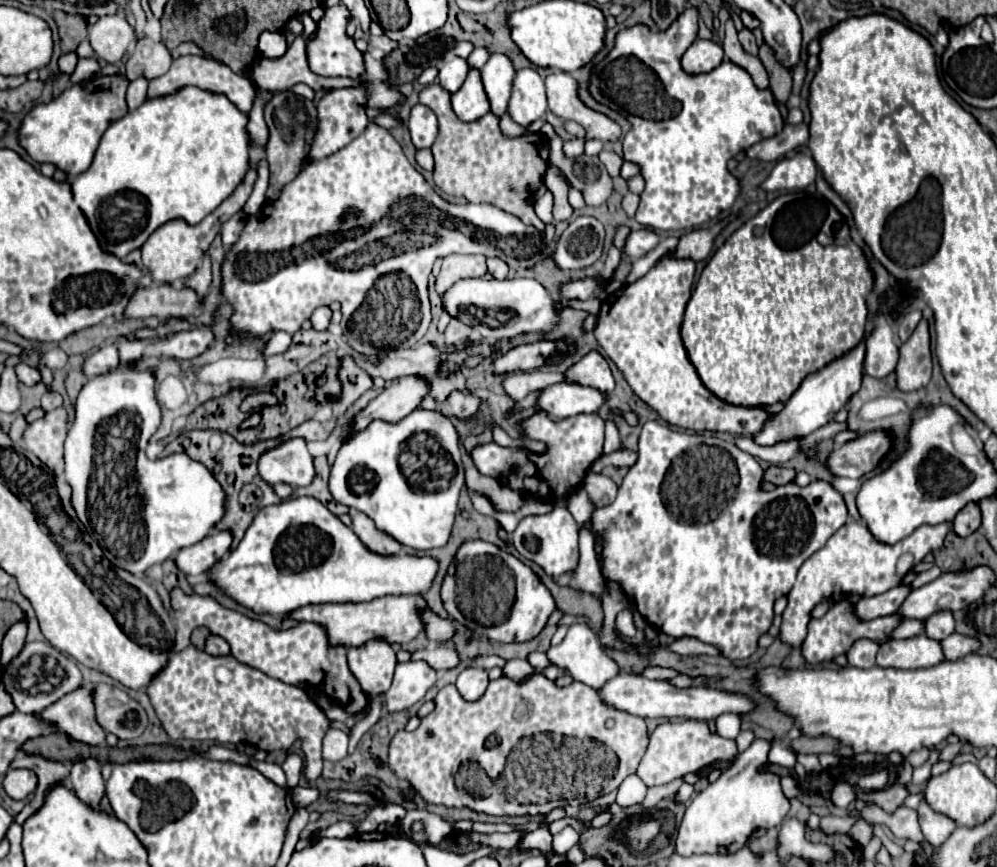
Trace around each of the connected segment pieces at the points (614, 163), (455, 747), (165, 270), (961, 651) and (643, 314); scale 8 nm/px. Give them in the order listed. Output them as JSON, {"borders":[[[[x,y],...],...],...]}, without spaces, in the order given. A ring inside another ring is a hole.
{"borders":[[[[601,151],[597,157],[607,167],[607,171],[609,171],[611,177],[617,177],[619,175],[619,169],[621,169],[621,163],[623,163],[623,159],[619,155],[615,155],[613,151]]],[[[503,675],[497,681],[491,681],[485,695],[475,703],[463,701],[455,685],[445,685],[435,695],[433,701],[435,701],[435,709],[421,719],[419,727],[413,733],[407,731],[395,733],[395,737],[389,743],[387,763],[389,769],[397,775],[397,779],[409,781],[411,787],[427,803],[435,803],[443,807],[469,807],[471,811],[477,813],[511,815],[511,817],[541,815],[541,813],[549,813],[555,807],[561,807],[563,801],[551,801],[545,805],[519,805],[517,801],[505,799],[501,795],[475,799],[481,797],[483,793],[493,793],[493,789],[497,789],[497,775],[505,767],[505,757],[521,737],[525,739],[521,739],[511,749],[505,769],[509,769],[509,765],[525,765],[525,745],[541,745],[541,733],[561,733],[579,739],[589,737],[605,743],[619,757],[619,767],[617,767],[617,775],[607,783],[603,793],[615,791],[625,777],[637,771],[637,765],[649,743],[647,727],[641,717],[607,707],[595,689],[589,689],[589,685],[583,685],[579,681],[573,681],[569,687],[557,687],[551,679],[543,675],[533,675],[523,683],[515,683]],[[489,735],[499,735],[501,745],[487,749],[485,739]],[[465,759],[477,761],[487,771],[489,777],[483,775],[477,767],[469,769],[469,765],[461,765]]],[[[249,161],[249,169],[247,169],[247,175],[245,175],[245,181],[233,191],[231,197],[227,197],[211,215],[207,215],[201,223],[197,225],[187,225],[185,221],[181,219],[175,219],[175,221],[169,221],[165,225],[161,225],[147,241],[145,245],[141,247],[141,257],[143,257],[143,269],[147,271],[147,275],[157,281],[157,283],[173,283],[177,279],[183,279],[183,277],[189,277],[197,263],[201,261],[201,257],[207,253],[211,241],[217,237],[219,233],[219,227],[223,221],[227,221],[233,213],[239,213],[245,205],[245,201],[249,199],[251,195],[251,189],[253,189],[253,183],[257,179],[257,161]]],[[[953,633],[949,637],[945,637],[941,643],[941,649],[945,653],[945,659],[949,661],[955,661],[955,659],[961,659],[963,655],[967,653],[973,653],[977,651],[979,647],[979,641],[977,639],[971,639],[971,637],[965,637],[965,635],[959,635],[959,633]]],[[[665,255],[643,279],[603,299],[593,335],[633,393],[667,423],[689,431],[727,431],[731,435],[753,437],[771,415],[761,407],[737,407],[715,397],[701,383],[685,353],[679,331],[691,297],[693,277],[695,263],[691,259]]]]}

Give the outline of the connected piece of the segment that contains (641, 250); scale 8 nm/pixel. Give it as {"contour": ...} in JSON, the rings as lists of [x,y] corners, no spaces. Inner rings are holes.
{"contour":[[[649,229],[631,231],[629,237],[627,237],[627,241],[625,241],[623,255],[629,257],[629,259],[639,259],[647,251],[651,251],[657,245],[657,241],[659,241],[659,237],[653,231],[649,231]]]}

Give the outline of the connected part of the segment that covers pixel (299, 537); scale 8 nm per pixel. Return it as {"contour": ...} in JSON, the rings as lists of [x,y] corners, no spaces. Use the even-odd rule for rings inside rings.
{"contour":[[[315,497],[285,499],[277,505],[263,507],[249,525],[241,543],[207,571],[207,579],[215,583],[221,593],[251,609],[257,615],[287,615],[303,605],[317,603],[361,603],[385,595],[413,595],[429,591],[437,575],[437,561],[433,557],[393,555],[383,557],[371,553],[359,537],[343,525],[321,501]]]}

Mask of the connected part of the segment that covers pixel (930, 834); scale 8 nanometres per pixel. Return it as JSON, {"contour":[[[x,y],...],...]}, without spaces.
{"contour":[[[921,799],[919,807],[915,811],[917,811],[919,825],[921,825],[921,831],[925,835],[925,841],[929,841],[933,847],[939,847],[951,835],[951,831],[957,827],[955,821],[951,821],[949,817],[931,811],[931,807],[927,805],[925,799]]]}

